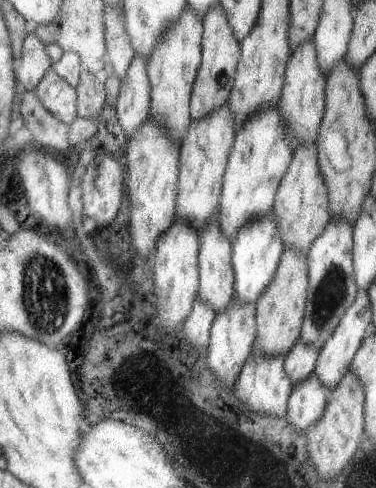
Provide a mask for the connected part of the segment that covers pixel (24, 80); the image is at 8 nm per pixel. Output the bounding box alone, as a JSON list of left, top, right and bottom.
[16,30,52,92]

